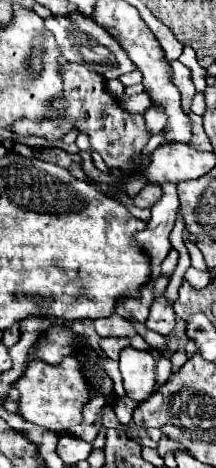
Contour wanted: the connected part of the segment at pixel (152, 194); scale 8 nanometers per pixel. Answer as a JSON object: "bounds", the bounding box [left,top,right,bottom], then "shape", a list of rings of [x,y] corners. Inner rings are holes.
{"bounds":[134,187,162,209],"shape":[[[144,187],[144,189],[136,195],[134,203],[136,203],[140,209],[150,209],[152,203],[156,203],[160,197],[162,197],[162,189],[160,189],[160,187]]]}

